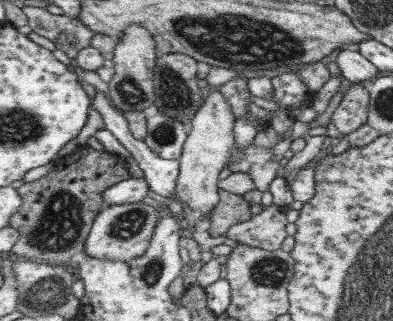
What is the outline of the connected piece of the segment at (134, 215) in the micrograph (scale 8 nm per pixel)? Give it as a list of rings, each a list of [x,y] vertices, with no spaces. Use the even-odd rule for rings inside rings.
[[[142,202],[104,208],[95,220],[84,253],[97,259],[111,259],[121,263],[136,260],[149,250],[159,226],[159,218],[159,208]]]

